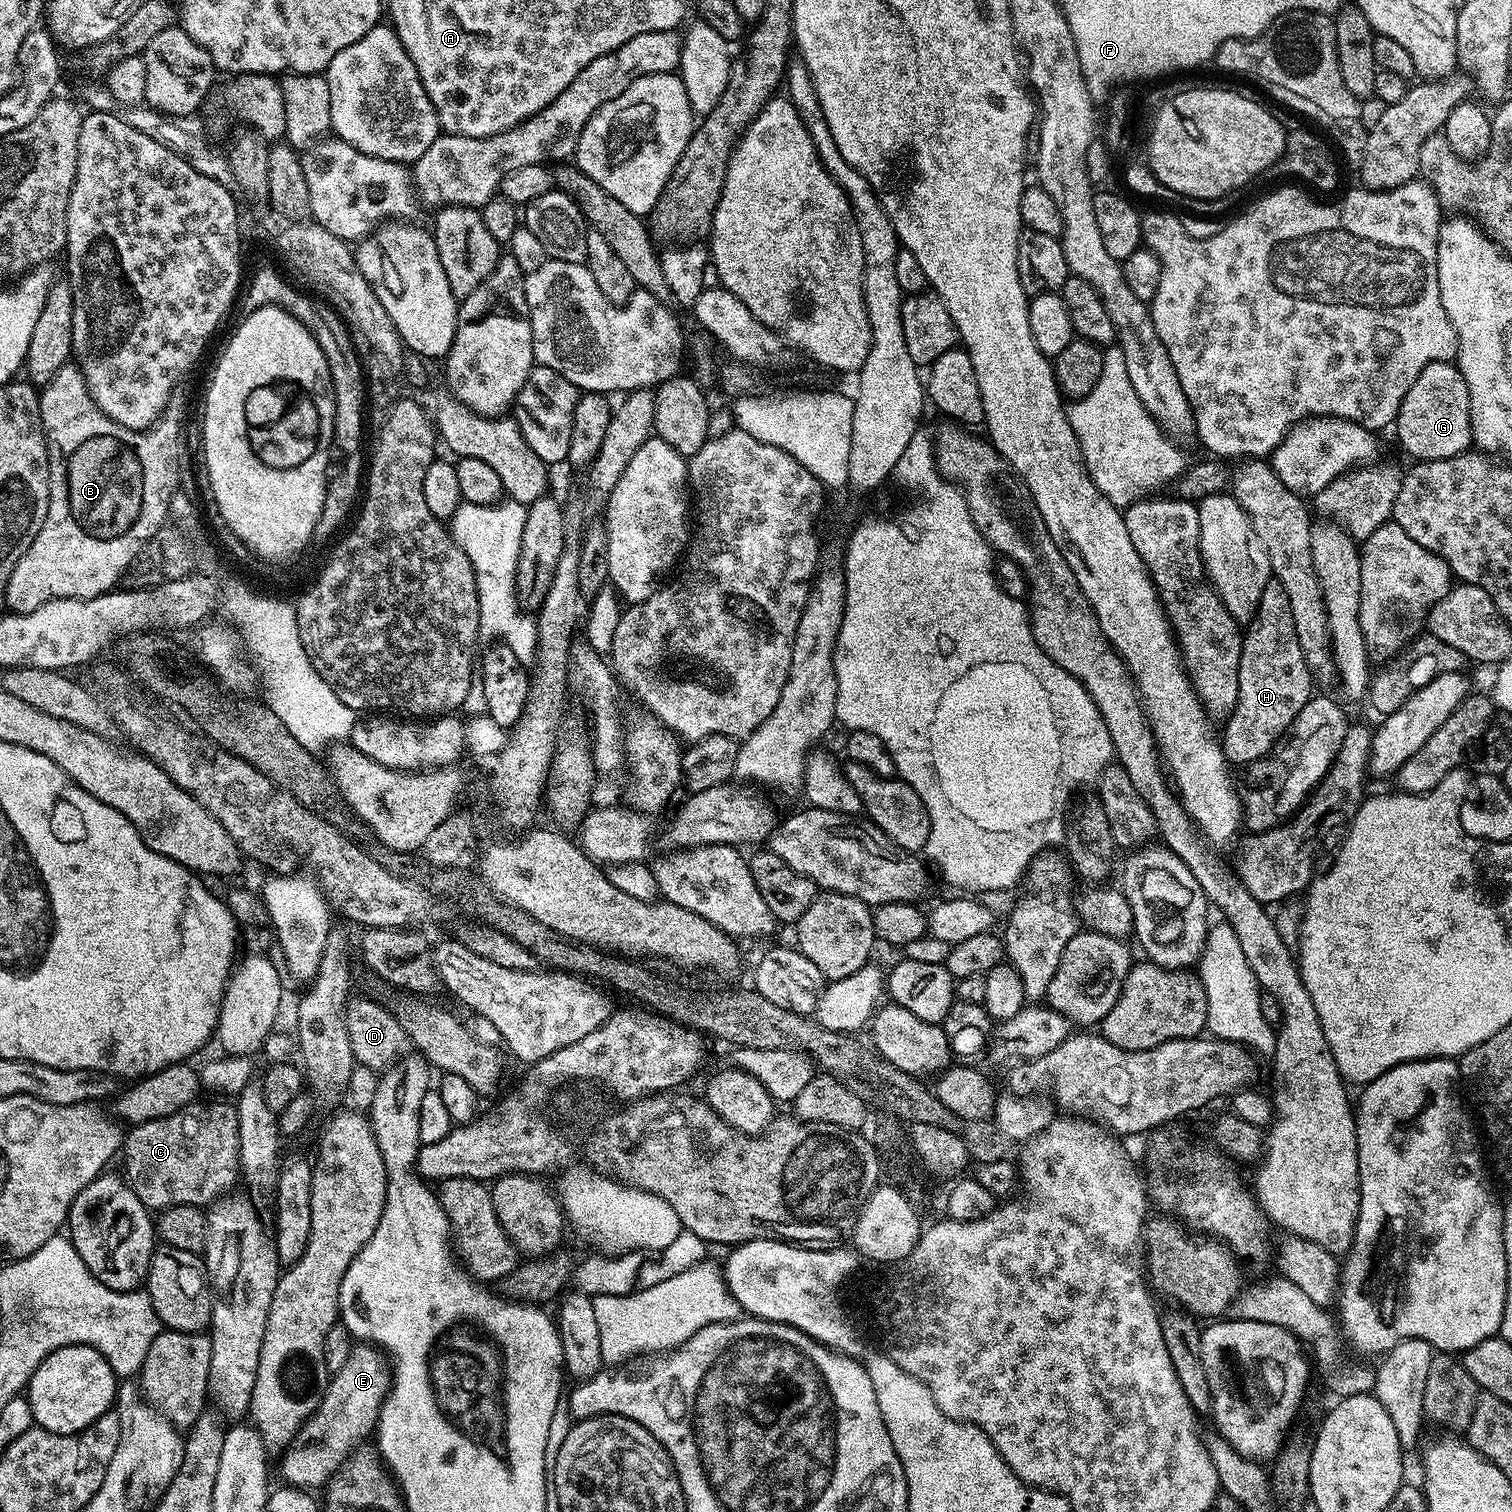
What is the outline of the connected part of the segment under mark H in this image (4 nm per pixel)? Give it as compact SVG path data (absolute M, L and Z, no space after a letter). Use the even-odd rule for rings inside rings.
M1275 578L1266 582L1258 602L1256 617L1247 625L1240 646L1238 666L1238 702L1223 725L1222 747L1229 765L1247 766L1262 758L1288 731L1298 710L1314 695L1313 673L1298 646L1294 630L1294 614L1290 614L1290 598Z

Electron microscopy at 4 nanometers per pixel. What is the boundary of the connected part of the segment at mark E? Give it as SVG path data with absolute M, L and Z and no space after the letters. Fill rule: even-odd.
M360 1342L353 1345L345 1365L334 1372L329 1379L326 1394L318 1406L318 1410L298 1430L298 1434L283 1449L280 1460L280 1472L285 1476L287 1483L294 1488L305 1490L323 1489L331 1480L333 1474L339 1470L345 1460L365 1443L368 1435L377 1431L380 1423L380 1410L391 1391L393 1375L387 1355L375 1345L368 1342Z

